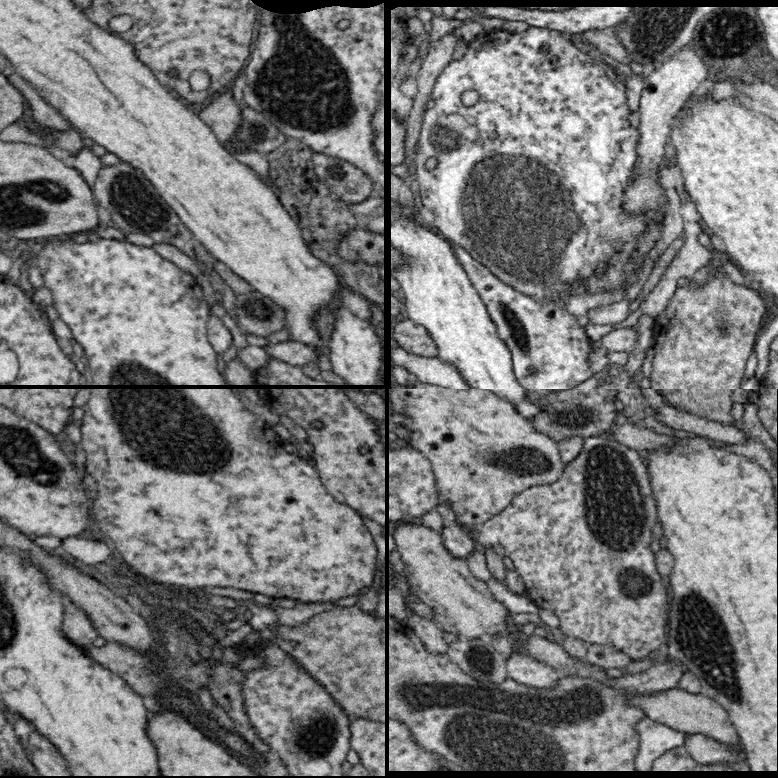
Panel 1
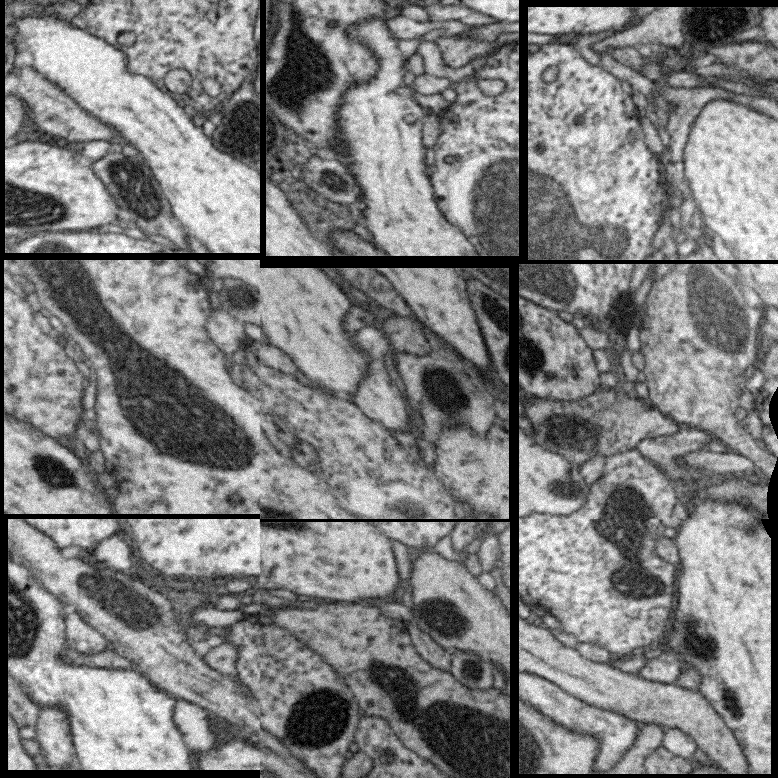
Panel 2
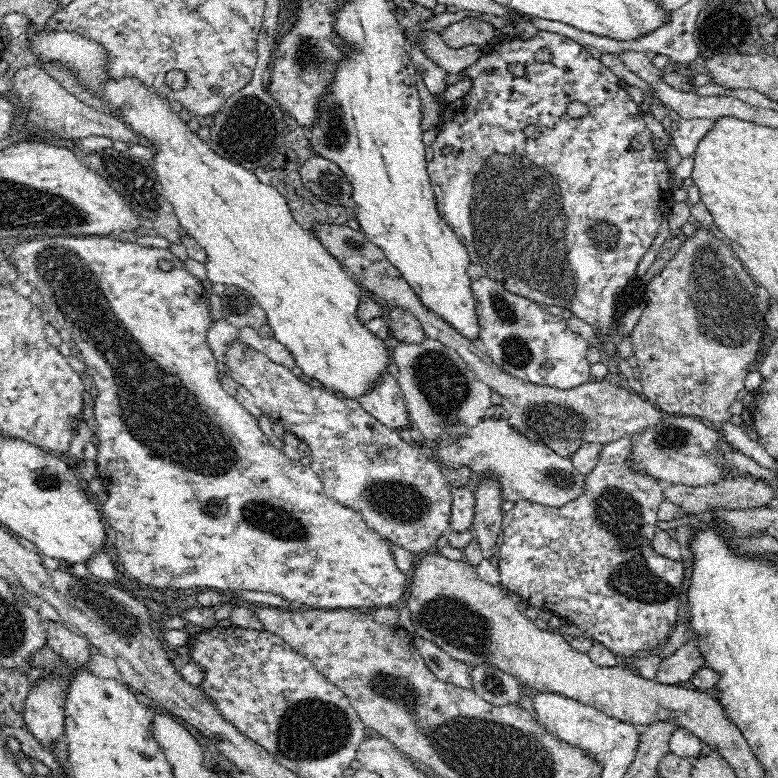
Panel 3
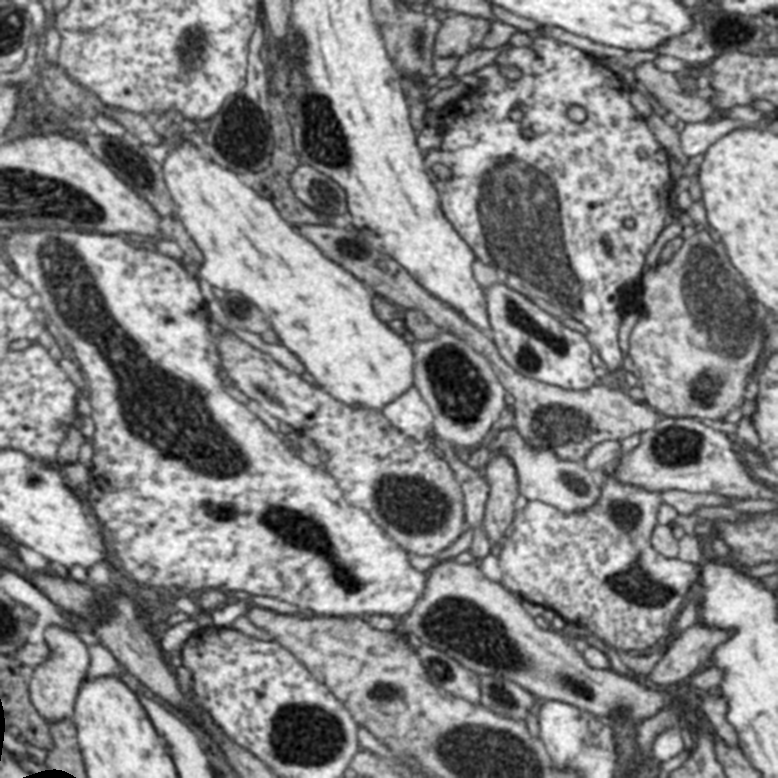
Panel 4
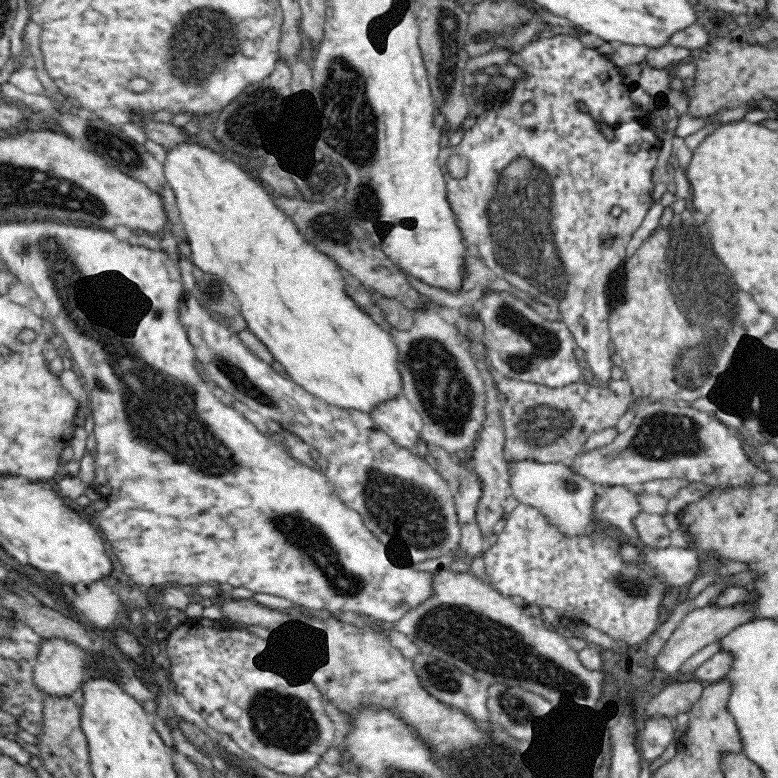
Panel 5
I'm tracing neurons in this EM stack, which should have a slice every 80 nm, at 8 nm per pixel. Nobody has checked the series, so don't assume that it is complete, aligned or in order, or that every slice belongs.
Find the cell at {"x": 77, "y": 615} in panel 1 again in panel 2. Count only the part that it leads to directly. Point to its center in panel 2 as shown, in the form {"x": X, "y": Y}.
{"x": 80, "y": 637}

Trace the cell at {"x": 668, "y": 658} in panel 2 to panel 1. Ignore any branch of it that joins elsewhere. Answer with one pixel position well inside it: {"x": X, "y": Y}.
{"x": 568, "y": 752}

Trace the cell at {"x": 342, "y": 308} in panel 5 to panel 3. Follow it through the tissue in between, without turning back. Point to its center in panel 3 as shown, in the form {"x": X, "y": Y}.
{"x": 251, "y": 240}

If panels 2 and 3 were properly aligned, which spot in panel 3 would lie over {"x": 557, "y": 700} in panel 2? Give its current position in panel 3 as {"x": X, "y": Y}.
{"x": 576, "y": 713}

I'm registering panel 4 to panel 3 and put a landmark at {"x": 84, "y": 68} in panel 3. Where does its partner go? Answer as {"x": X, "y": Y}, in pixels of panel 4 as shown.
{"x": 96, "y": 54}

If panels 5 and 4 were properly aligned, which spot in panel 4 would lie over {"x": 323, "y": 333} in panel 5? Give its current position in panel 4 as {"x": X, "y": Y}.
{"x": 356, "y": 346}

